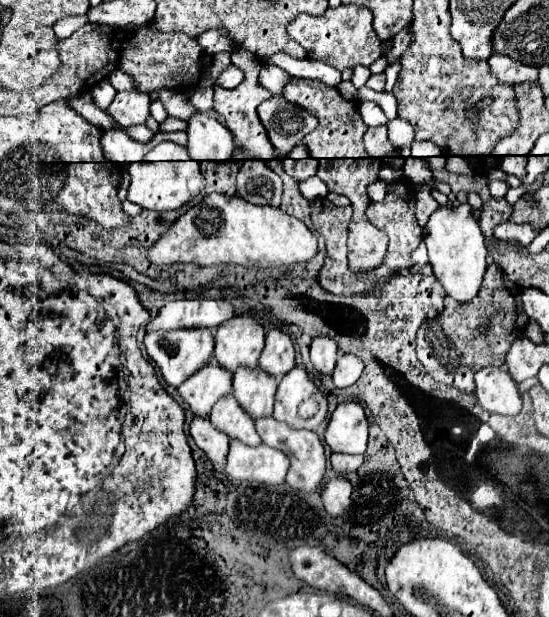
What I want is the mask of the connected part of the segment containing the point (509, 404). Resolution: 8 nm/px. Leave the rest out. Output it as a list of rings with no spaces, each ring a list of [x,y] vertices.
[[[481,368],[475,374],[477,400],[487,412],[515,416],[521,412],[521,396],[515,380],[503,368]]]

